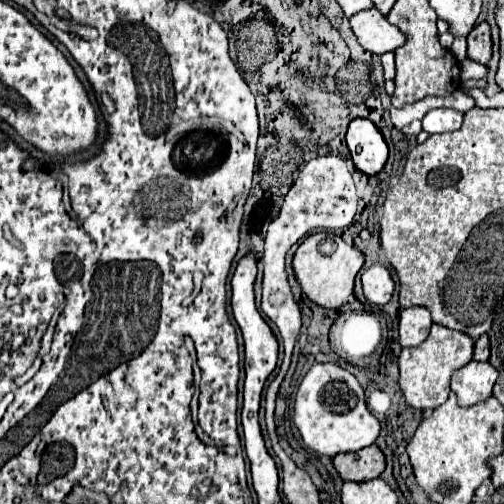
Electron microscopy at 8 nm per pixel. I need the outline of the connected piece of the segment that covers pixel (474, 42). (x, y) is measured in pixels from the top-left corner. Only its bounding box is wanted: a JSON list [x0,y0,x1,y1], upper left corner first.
[468,21,492,65]

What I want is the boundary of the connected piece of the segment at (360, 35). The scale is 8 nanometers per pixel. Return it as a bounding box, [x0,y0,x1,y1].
[350,9,404,55]

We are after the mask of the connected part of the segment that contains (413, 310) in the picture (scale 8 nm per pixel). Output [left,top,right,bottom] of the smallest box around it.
[400,307,432,347]

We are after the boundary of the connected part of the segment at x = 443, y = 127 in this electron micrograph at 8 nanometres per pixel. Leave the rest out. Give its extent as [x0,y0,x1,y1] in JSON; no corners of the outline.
[422,109,464,135]

